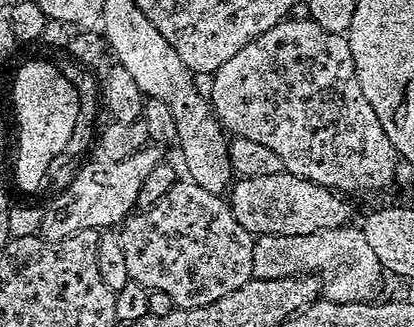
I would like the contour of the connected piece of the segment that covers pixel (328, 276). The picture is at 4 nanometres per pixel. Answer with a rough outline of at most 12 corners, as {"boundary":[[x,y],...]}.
{"boundary":[[360,227],[258,235],[252,277],[318,274],[328,302],[369,302],[385,278]]}

